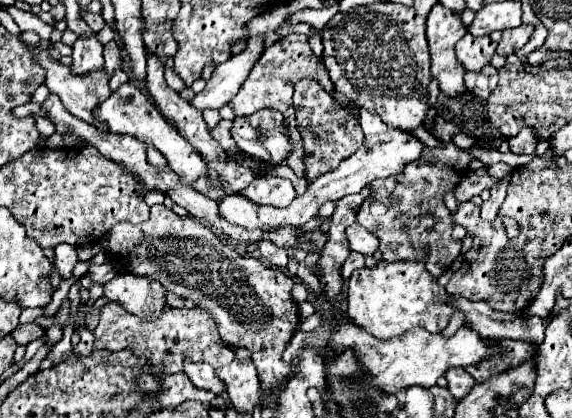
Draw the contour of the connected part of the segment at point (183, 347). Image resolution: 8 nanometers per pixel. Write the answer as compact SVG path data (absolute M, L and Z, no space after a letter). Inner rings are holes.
M108 301L100 307L100 323L94 329L96 337L96 349L106 349L110 353L130 349L138 359L146 359L150 365L150 371L154 373L184 373L184 361L204 361L212 367L224 367L232 363L234 351L228 347L228 343L222 341L222 337L216 331L214 317L200 309L178 309L166 305L162 313L156 319L142 319L138 315L128 313L120 303Z

